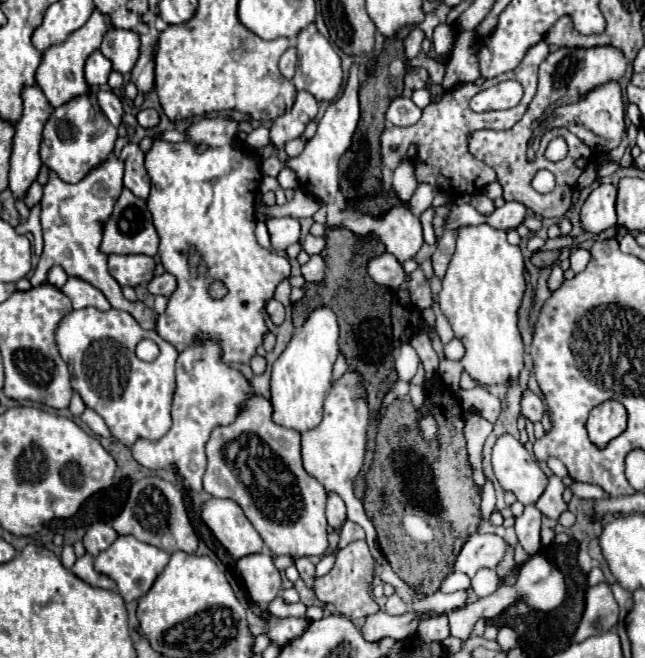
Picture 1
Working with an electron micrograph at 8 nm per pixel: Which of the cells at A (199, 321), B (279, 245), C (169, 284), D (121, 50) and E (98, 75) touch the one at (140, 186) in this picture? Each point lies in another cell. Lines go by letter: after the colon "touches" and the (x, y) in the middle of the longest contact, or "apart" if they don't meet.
A: touches (147, 175)
B: apart
C: apart
D: apart
E: apart

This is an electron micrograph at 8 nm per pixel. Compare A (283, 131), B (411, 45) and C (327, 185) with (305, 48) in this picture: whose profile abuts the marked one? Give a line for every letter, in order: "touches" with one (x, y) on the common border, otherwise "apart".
A: touches (309, 93)
B: apart
C: touches (337, 96)

